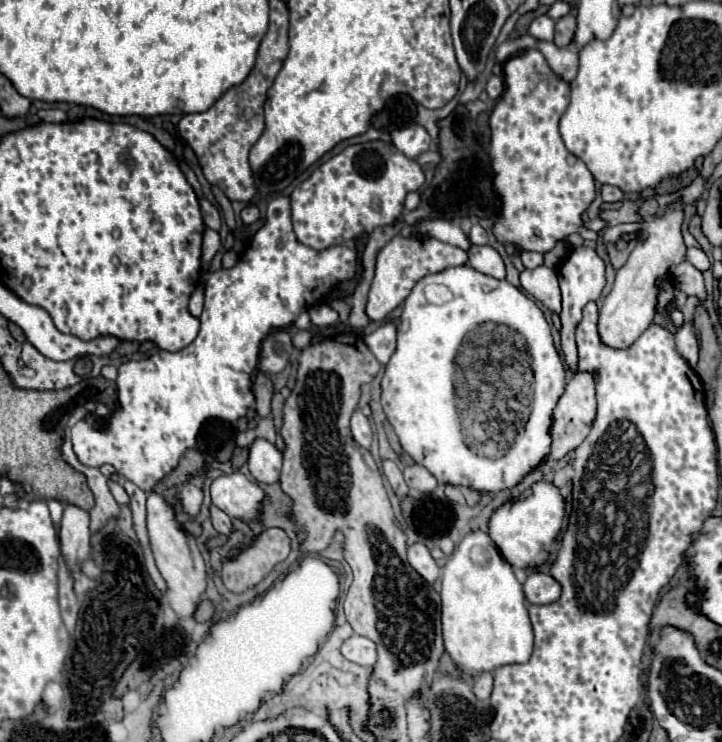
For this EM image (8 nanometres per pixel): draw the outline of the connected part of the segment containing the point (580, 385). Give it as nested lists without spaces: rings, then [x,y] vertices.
[[[578,371],[570,383],[566,385],[564,395],[560,397],[554,413],[552,413],[552,427],[550,427],[550,437],[552,437],[552,445],[550,445],[550,459],[562,459],[568,451],[576,449],[586,435],[590,433],[590,427],[596,419],[596,397],[594,397],[594,377],[590,373],[582,373]]]

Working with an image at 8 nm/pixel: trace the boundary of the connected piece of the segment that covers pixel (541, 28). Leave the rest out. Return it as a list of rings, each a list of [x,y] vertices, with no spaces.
[[[540,15],[530,23],[528,34],[542,41],[552,41],[554,39],[554,19],[550,19],[548,15]]]

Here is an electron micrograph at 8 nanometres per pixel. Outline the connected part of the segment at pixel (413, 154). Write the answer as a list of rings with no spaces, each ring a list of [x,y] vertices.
[[[410,125],[392,133],[392,143],[410,159],[418,159],[430,147],[430,135],[420,125]]]

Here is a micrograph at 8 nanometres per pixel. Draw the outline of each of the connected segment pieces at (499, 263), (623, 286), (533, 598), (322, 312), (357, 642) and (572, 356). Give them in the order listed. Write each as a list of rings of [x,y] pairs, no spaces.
[[[472,245],[468,251],[468,265],[494,279],[500,279],[500,281],[506,279],[504,261],[498,255],[498,251],[494,251],[490,245],[482,245],[482,247]]]
[[[668,207],[662,215],[654,217],[652,221],[622,223],[605,228],[602,235],[605,243],[616,242],[623,234],[642,229],[636,247],[632,249],[628,261],[618,269],[614,287],[610,295],[604,299],[604,305],[600,309],[598,331],[606,345],[616,349],[630,347],[642,335],[642,331],[652,323],[664,281],[672,275],[674,267],[682,263],[686,257],[686,245],[682,241],[682,231],[680,231],[682,219],[684,219],[682,207]]]
[[[534,571],[534,573],[528,575],[528,579],[524,583],[524,593],[526,593],[528,603],[544,605],[544,603],[556,601],[560,597],[560,593],[562,593],[562,587],[552,575]]]
[[[328,305],[310,307],[308,313],[310,313],[310,319],[312,319],[314,325],[328,327],[328,325],[336,325],[336,323],[338,323],[338,313],[336,313],[332,307],[328,307]]]
[[[352,635],[348,641],[344,641],[342,655],[348,661],[358,663],[358,665],[364,665],[364,667],[374,667],[376,665],[376,659],[378,659],[374,641],[366,639],[366,637],[360,637],[360,635]]]
[[[576,247],[570,251],[568,259],[564,261],[564,265],[558,271],[560,277],[560,289],[562,289],[562,353],[564,359],[570,367],[572,373],[578,371],[578,351],[576,351],[576,341],[574,341],[574,329],[578,325],[578,321],[582,319],[582,309],[590,299],[598,299],[604,285],[606,285],[606,263],[602,261],[602,257],[592,249],[592,247]]]

